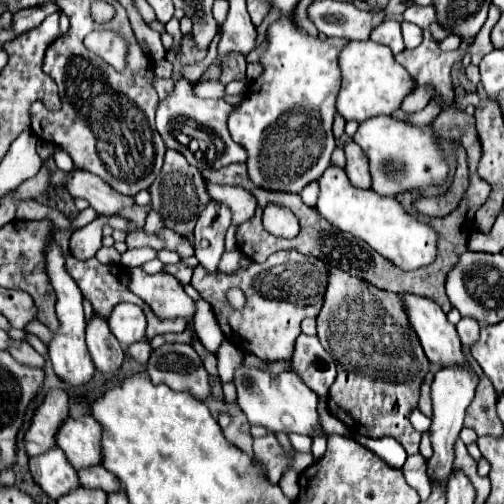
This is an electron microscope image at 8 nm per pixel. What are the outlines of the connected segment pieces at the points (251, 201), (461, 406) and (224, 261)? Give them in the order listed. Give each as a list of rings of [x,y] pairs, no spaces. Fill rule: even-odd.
[[[206,182],[206,188],[208,188],[208,194],[210,194],[212,200],[220,200],[220,202],[228,204],[230,210],[232,210],[232,226],[228,228],[224,248],[234,250],[236,248],[234,230],[240,222],[246,222],[248,218],[254,216],[256,198],[246,188],[240,188],[240,186],[220,186],[220,184]]]
[[[444,368],[434,374],[434,380],[430,386],[432,388],[432,418],[430,418],[432,424],[428,428],[434,454],[428,460],[428,476],[430,480],[440,482],[442,486],[446,484],[450,472],[454,470],[454,442],[458,440],[458,434],[462,430],[464,412],[474,398],[476,384],[478,384],[478,378],[474,378],[472,374],[464,374],[464,370],[460,368]]]
[[[240,250],[224,252],[224,254],[222,254],[222,258],[220,258],[220,264],[218,264],[218,270],[220,270],[220,272],[224,272],[224,274],[234,274],[234,272],[238,272],[238,270],[242,268],[240,260],[242,260]]]

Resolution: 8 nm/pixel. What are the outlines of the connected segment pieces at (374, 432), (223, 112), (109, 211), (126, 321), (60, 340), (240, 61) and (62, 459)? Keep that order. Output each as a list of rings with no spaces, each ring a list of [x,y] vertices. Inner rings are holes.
[[[330,268],[324,306],[318,314],[318,338],[338,364],[338,378],[328,392],[330,414],[354,434],[368,438],[392,436],[408,454],[416,454],[422,434],[412,428],[408,416],[418,406],[420,386],[430,362],[408,322],[402,296],[380,290],[340,268]],[[364,374],[400,374],[410,378],[404,382],[386,382]]]
[[[180,80],[174,86],[174,92],[166,100],[160,102],[158,112],[156,112],[156,128],[164,144],[180,152],[188,160],[188,164],[196,166],[198,170],[206,170],[206,168],[220,170],[234,162],[246,162],[248,158],[246,150],[230,138],[228,118],[232,112],[234,112],[232,104],[224,100],[196,98],[192,94],[192,84],[186,80]]]
[[[76,170],[68,174],[66,188],[74,198],[88,200],[90,206],[102,216],[114,216],[122,208],[128,208],[134,204],[134,198],[112,190],[100,176],[88,170]]]
[[[118,304],[108,318],[108,326],[122,344],[122,348],[128,348],[130,344],[144,338],[146,316],[136,304]]]
[[[54,240],[48,242],[46,270],[48,270],[50,282],[52,282],[54,290],[56,290],[56,296],[58,296],[56,314],[58,314],[58,320],[60,320],[60,328],[54,332],[54,338],[48,344],[48,352],[50,352],[50,360],[52,360],[54,372],[56,372],[56,376],[62,382],[66,382],[70,386],[88,384],[94,378],[96,368],[92,366],[92,360],[90,360],[90,354],[88,354],[88,348],[86,348],[86,342],[84,342],[86,322],[84,322],[84,310],[82,310],[82,294],[80,294],[80,288],[76,286],[76,282],[68,276],[68,272],[64,268],[62,250],[60,250],[60,246]]]
[[[232,54],[232,58],[224,60],[220,82],[228,84],[232,80],[246,80],[246,60],[240,54]]]
[[[54,446],[42,456],[30,458],[30,472],[34,482],[52,498],[58,500],[64,494],[76,490],[80,486],[78,472],[68,464],[64,452]]]

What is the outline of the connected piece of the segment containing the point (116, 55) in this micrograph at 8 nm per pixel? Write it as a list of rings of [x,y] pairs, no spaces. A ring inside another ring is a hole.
[[[110,30],[91,32],[84,39],[84,45],[88,50],[96,52],[100,58],[104,58],[116,70],[124,70],[128,48],[126,42],[116,32]]]

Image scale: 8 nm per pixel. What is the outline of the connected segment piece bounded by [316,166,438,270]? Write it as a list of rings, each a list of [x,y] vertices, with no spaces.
[[[330,166],[320,178],[318,212],[328,218],[338,230],[350,232],[356,238],[368,242],[378,254],[390,260],[400,270],[418,270],[434,262],[438,254],[438,234],[432,226],[412,218],[396,198],[380,196],[374,190],[360,190],[350,184],[346,172],[338,166]]]

